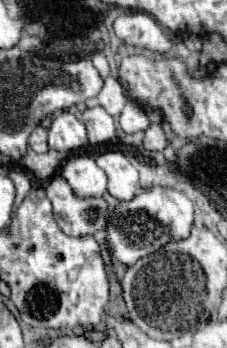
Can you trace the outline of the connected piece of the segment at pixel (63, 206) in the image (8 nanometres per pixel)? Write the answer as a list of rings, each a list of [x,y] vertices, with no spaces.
[[[56,175],[46,187],[46,195],[52,201],[54,217],[66,235],[96,235],[104,231],[108,205],[102,197],[78,199],[64,177]]]

